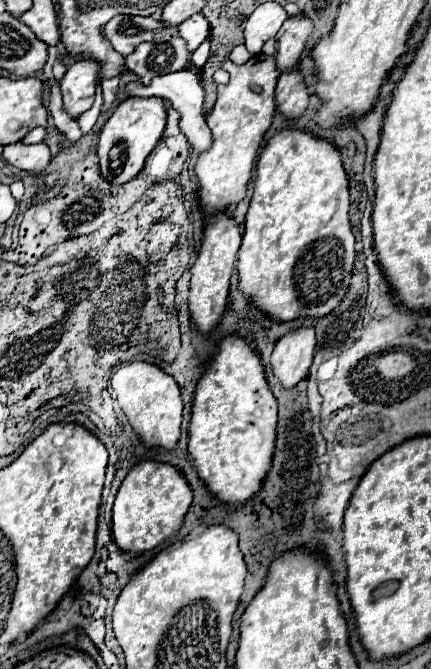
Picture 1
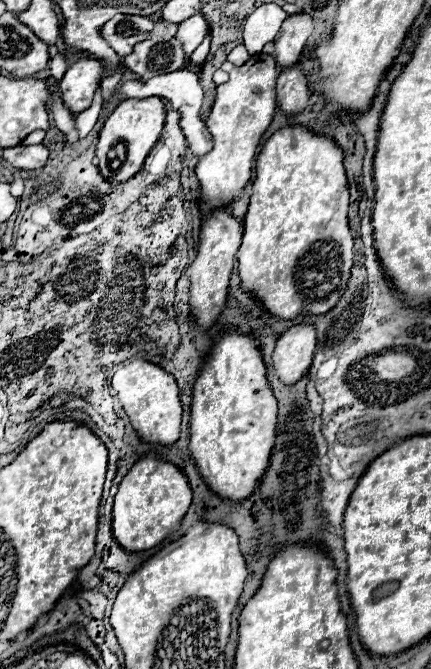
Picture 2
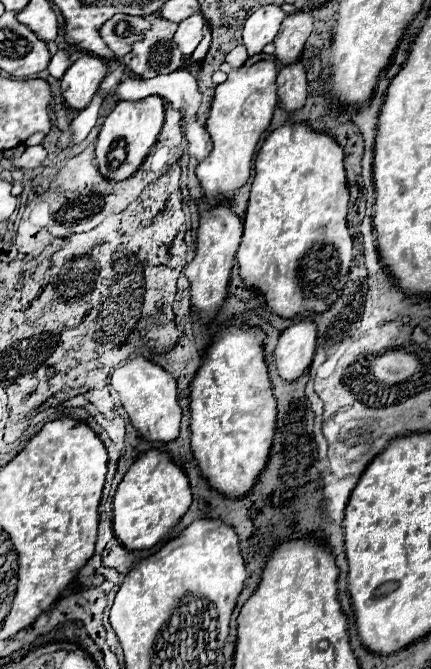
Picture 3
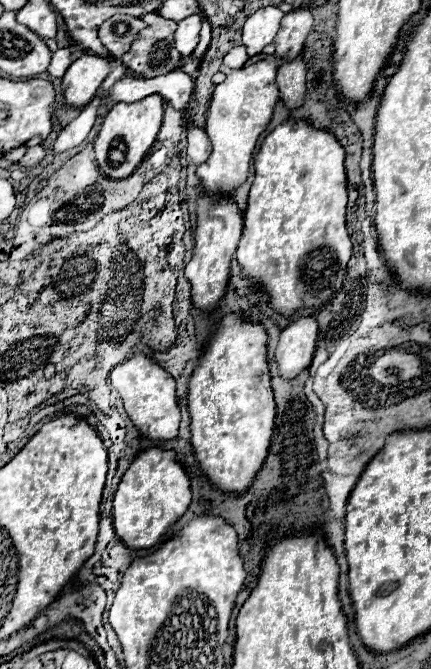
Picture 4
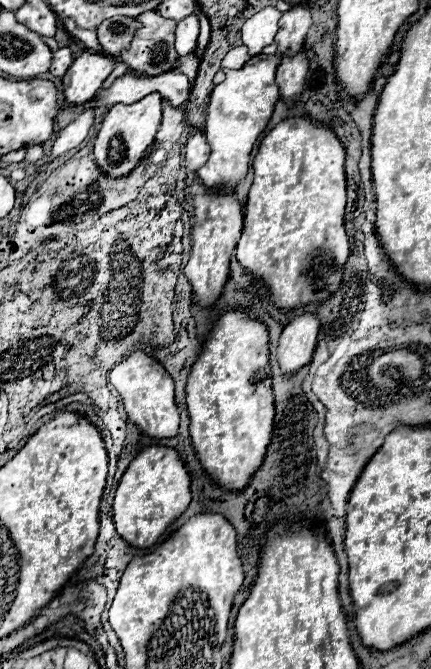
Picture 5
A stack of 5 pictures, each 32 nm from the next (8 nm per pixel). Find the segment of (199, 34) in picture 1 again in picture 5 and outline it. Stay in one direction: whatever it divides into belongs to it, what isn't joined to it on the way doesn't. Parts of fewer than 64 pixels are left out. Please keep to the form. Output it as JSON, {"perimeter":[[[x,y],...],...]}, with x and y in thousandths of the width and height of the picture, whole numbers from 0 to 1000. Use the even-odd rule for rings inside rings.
{"perimeter":[[[441,21],[441,24],[432,24],[427,30],[413,33],[413,39],[404,45],[413,84],[432,84],[432,81],[450,78],[455,60],[459,60],[459,48],[464,48],[464,39],[459,39],[455,21]]]}

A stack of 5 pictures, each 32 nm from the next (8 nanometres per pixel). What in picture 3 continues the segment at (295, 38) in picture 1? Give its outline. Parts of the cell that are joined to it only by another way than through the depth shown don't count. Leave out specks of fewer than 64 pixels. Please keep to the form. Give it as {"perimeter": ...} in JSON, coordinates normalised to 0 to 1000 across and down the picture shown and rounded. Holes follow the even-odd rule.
{"perimeter":[[[696,15],[696,18],[668,21],[654,30],[645,54],[636,57],[636,69],[640,69],[636,84],[654,96],[673,96],[673,93],[691,90],[719,48],[724,48],[724,24],[719,24],[719,18]]]}

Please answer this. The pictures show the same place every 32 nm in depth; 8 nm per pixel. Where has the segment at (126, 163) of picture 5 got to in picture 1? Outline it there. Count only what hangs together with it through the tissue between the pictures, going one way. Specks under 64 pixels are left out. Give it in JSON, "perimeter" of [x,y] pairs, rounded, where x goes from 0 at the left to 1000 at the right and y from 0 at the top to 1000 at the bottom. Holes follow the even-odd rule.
{"perimeter":[[[297,146],[288,149],[265,170],[246,179],[237,197],[232,197],[232,209],[227,209],[227,236],[232,236],[232,254],[237,263],[255,272],[255,275],[288,275],[292,269],[306,269],[311,263],[325,260],[325,254],[334,251],[334,242],[343,236],[343,230],[357,224],[357,218],[367,215],[367,209],[376,206],[385,188],[385,158],[376,146]],[[283,218],[292,239],[283,242],[283,248],[274,254],[255,251],[255,224]]]}

